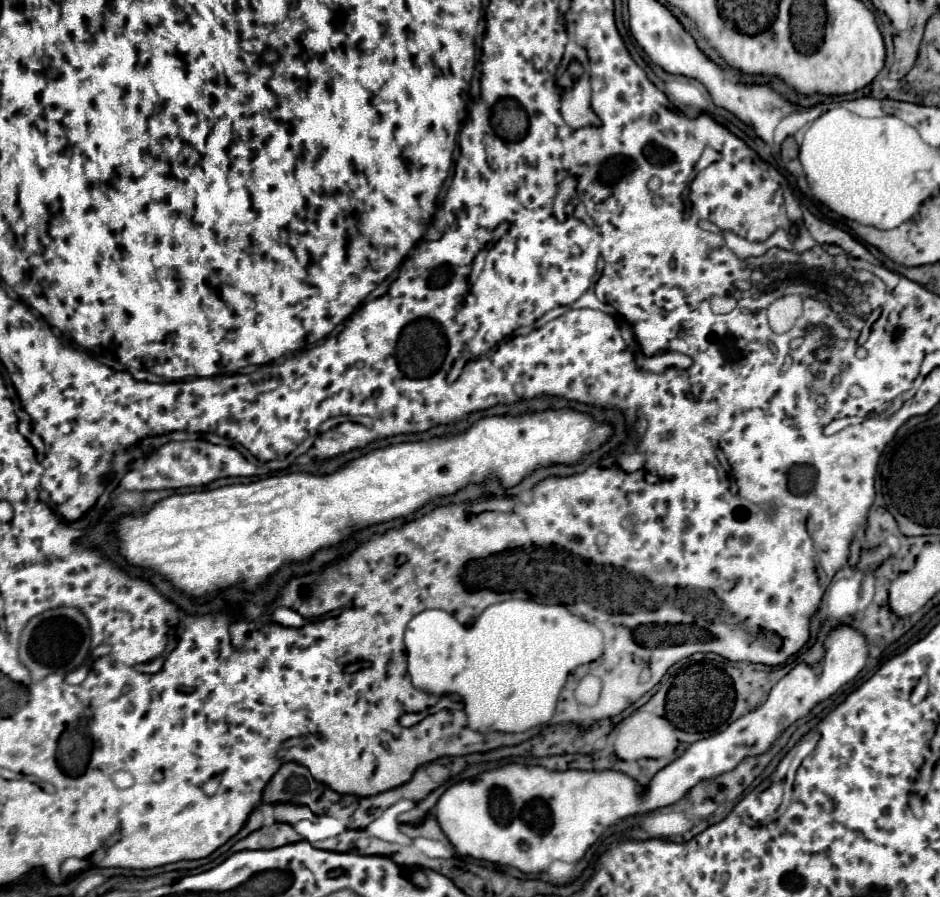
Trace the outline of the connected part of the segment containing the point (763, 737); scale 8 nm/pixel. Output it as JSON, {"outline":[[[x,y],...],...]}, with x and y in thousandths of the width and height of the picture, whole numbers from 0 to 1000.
{"outline":[[[898,697],[889,699],[879,712],[879,730],[872,741],[847,741],[819,770],[815,784],[774,808],[768,817],[736,828],[723,846],[696,864],[683,886],[679,884],[679,873],[660,860],[583,860],[579,855],[543,851],[517,860],[509,868],[483,873],[466,891],[462,911],[483,946],[494,955],[543,964],[555,973],[577,973],[589,958],[615,962],[626,944],[657,915],[717,897],[743,871],[770,864],[791,844],[819,837],[823,826],[845,804],[857,799],[868,784],[885,777],[896,764],[906,759],[917,748],[921,735],[923,719],[919,708]]]}

